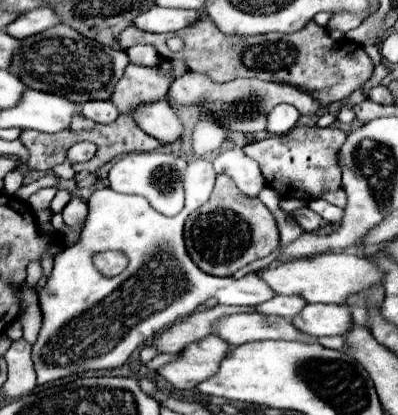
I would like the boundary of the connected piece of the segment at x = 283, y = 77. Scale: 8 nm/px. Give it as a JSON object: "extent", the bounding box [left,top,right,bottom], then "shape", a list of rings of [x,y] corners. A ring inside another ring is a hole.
{"extent":[120,17,374,105],"shape":[[[202,17],[196,21],[196,25],[190,25],[188,29],[172,33],[184,41],[184,47],[174,53],[166,47],[164,35],[140,31],[138,27],[128,27],[120,35],[120,47],[126,51],[132,45],[138,43],[150,43],[158,49],[158,53],[166,59],[184,59],[188,63],[190,71],[198,71],[208,75],[216,83],[232,81],[238,77],[258,77],[264,81],[276,81],[276,83],[288,83],[294,87],[308,89],[308,93],[318,99],[320,103],[328,105],[334,101],[342,101],[352,91],[360,89],[368,75],[372,75],[374,65],[372,59],[366,55],[362,45],[340,39],[334,41],[326,27],[316,25],[310,21],[302,31],[296,33],[266,33],[266,35],[254,35],[254,37],[228,37],[216,29],[210,17]]]}

